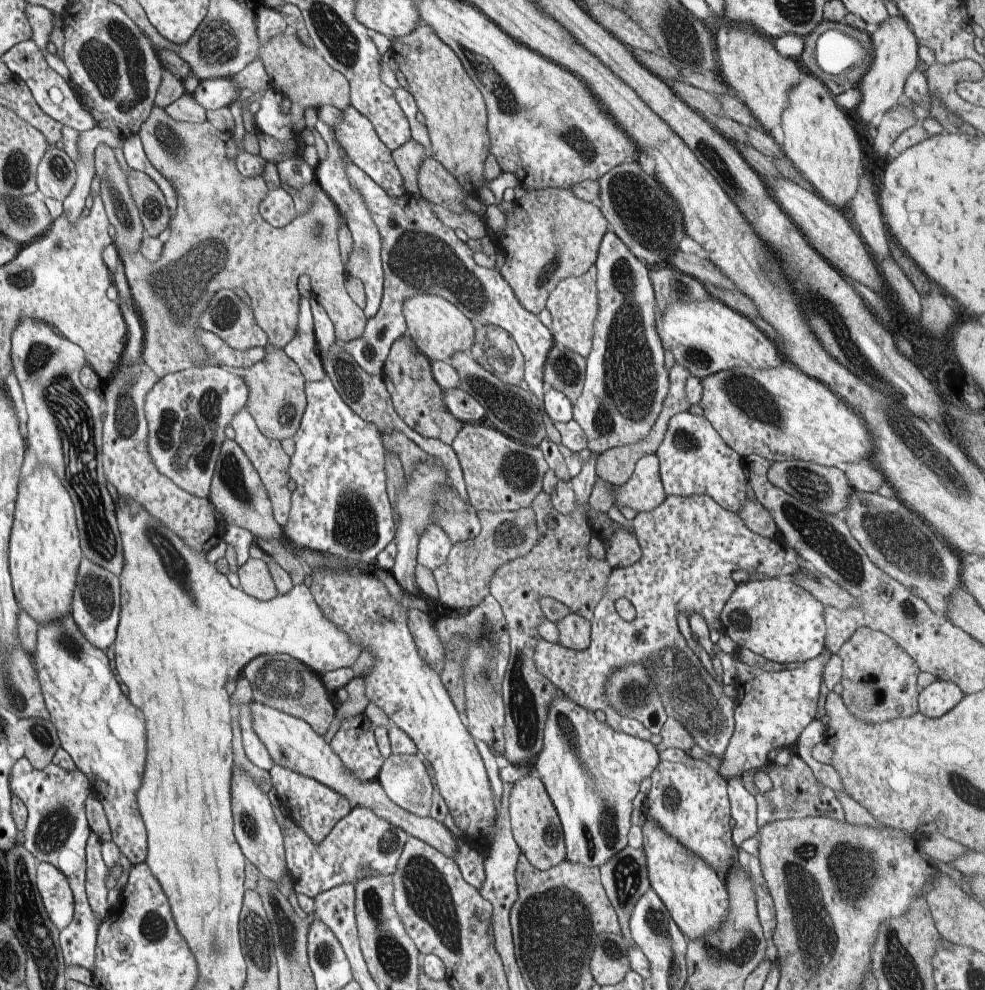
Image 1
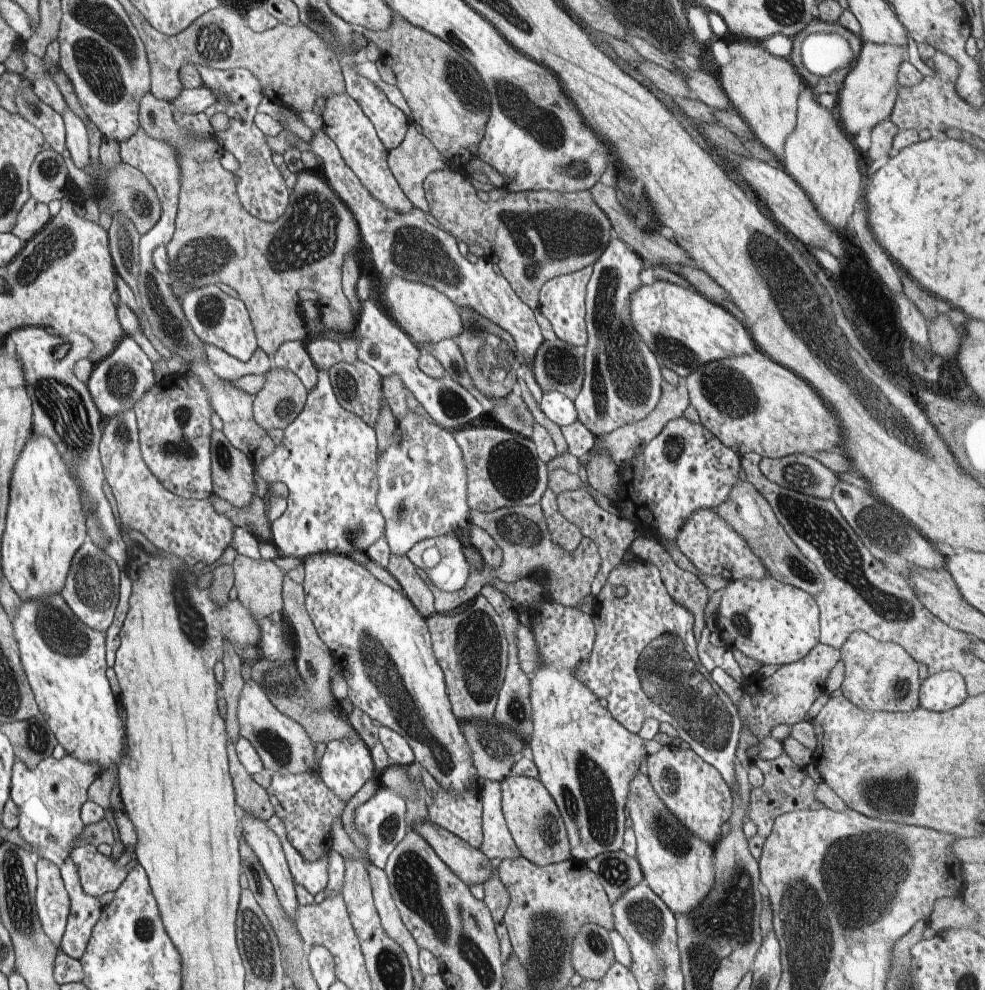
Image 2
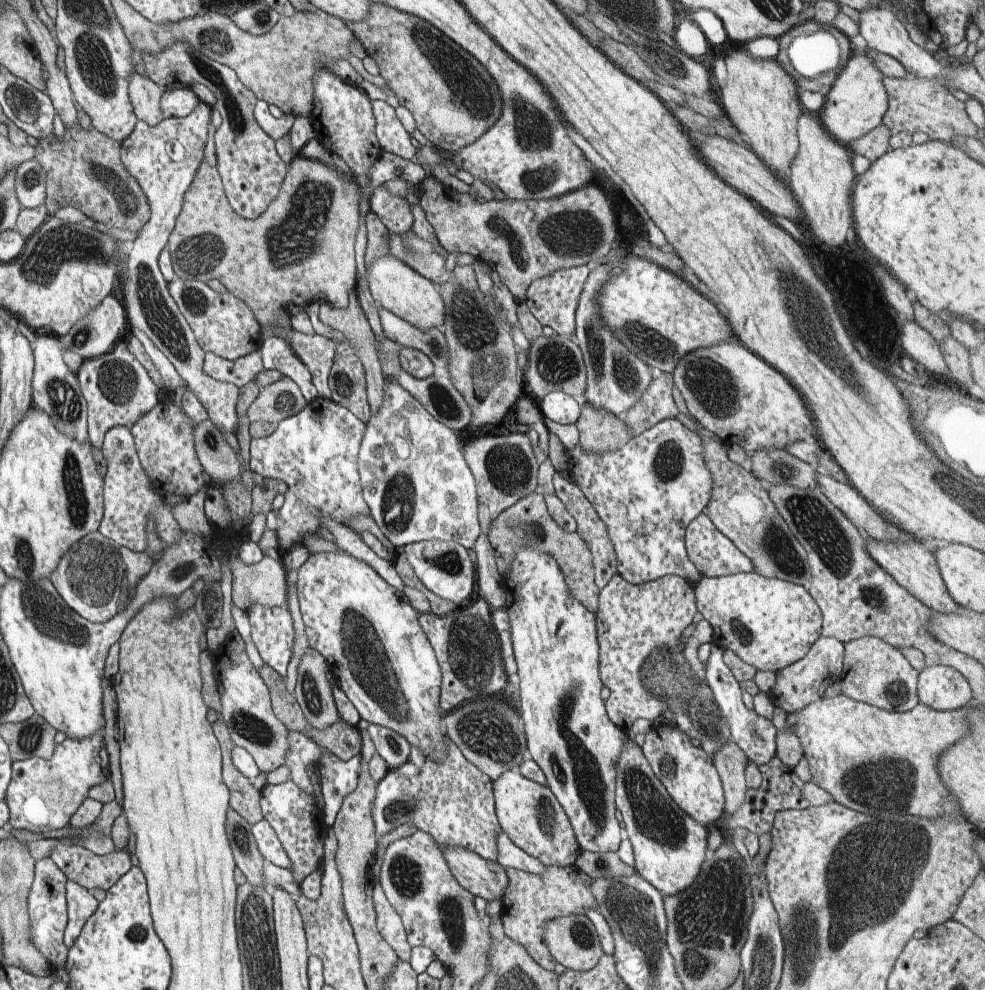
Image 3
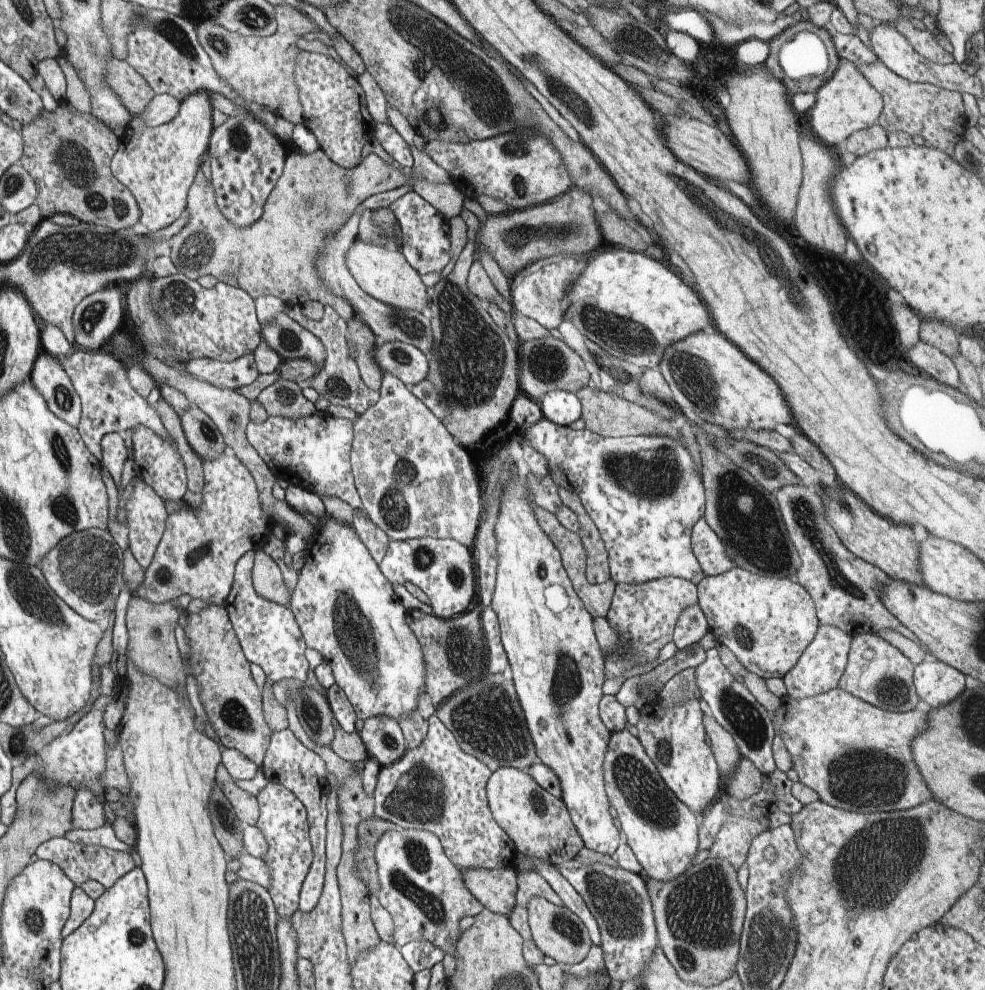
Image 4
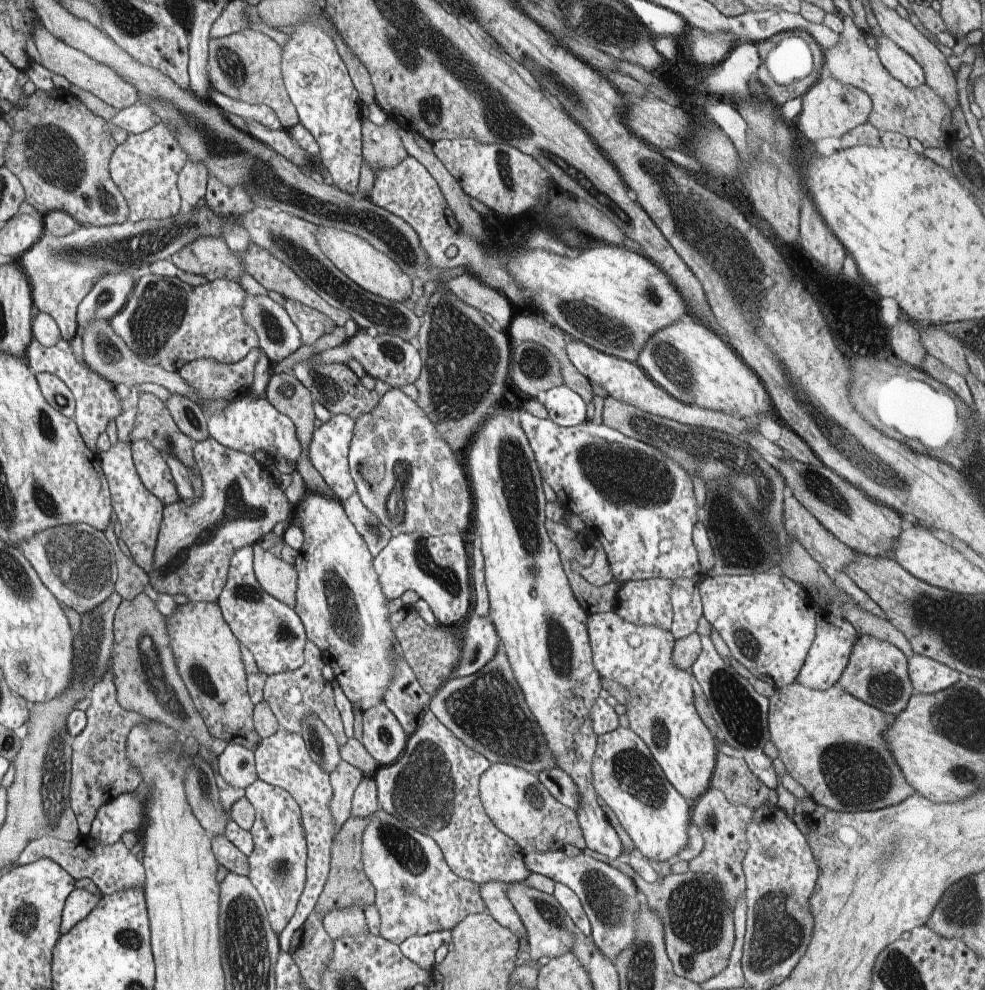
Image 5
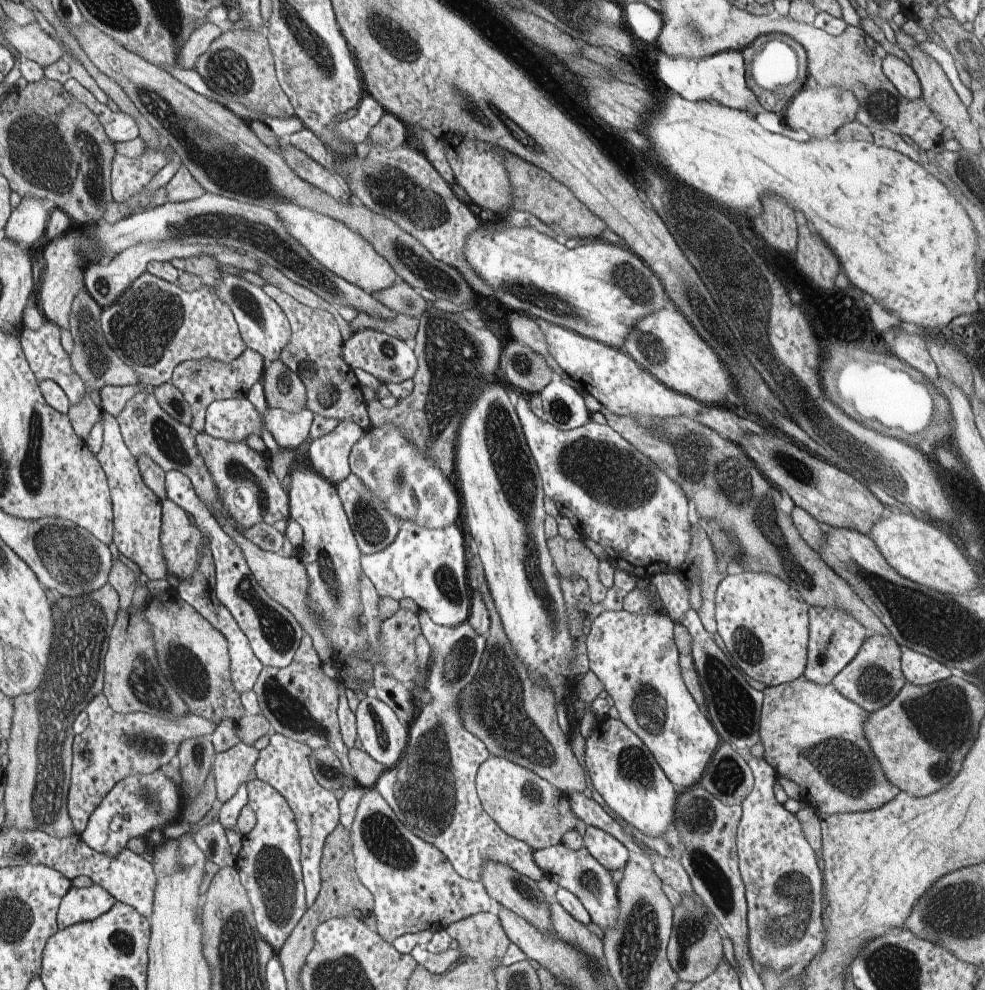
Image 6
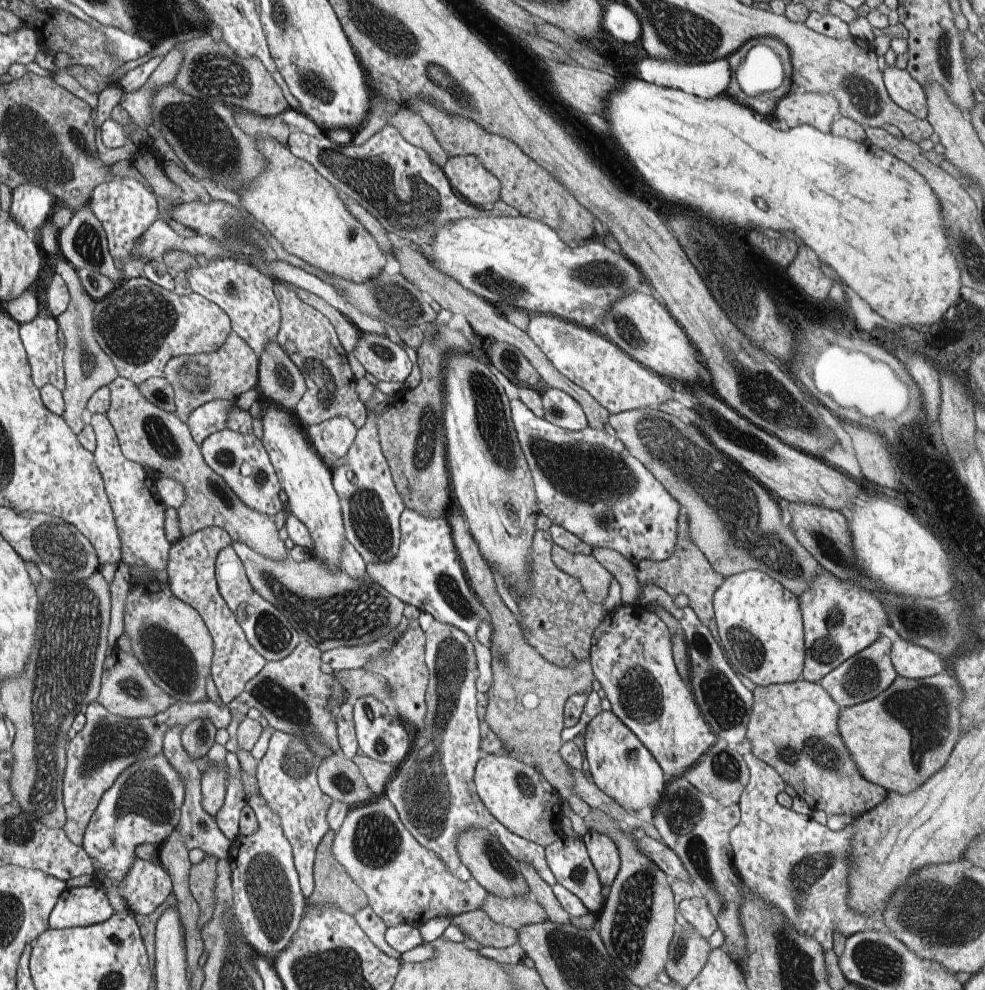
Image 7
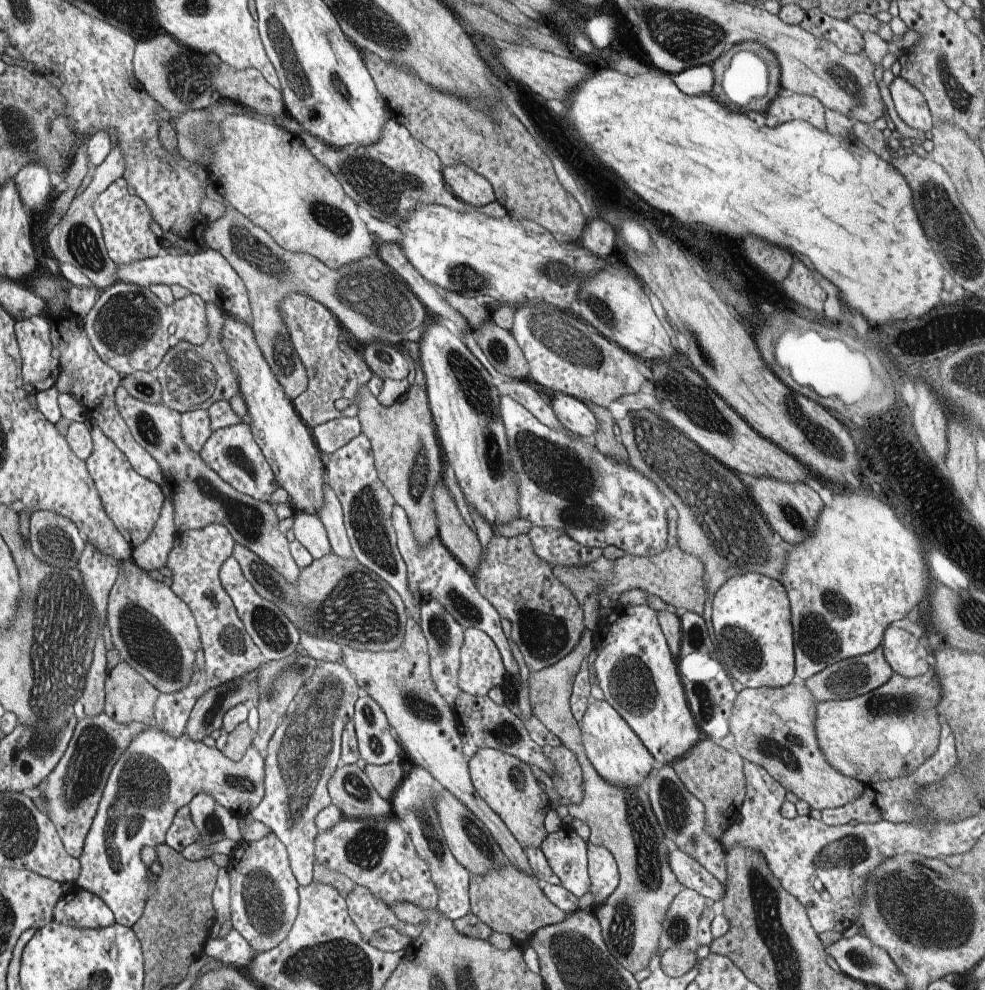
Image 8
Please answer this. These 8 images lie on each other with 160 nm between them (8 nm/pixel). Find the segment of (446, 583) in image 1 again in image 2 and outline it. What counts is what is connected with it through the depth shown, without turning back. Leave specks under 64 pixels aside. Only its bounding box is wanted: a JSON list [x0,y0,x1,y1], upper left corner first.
[416,504,602,613]

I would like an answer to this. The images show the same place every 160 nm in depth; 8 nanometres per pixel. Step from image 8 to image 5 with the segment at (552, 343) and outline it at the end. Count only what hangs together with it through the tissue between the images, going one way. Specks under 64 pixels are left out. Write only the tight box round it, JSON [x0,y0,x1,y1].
[567,338,750,437]

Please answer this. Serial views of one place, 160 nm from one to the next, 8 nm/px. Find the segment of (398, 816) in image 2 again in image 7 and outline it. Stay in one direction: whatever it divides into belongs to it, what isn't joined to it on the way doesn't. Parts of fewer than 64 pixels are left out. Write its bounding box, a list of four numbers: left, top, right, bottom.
[383,612,557,887]

